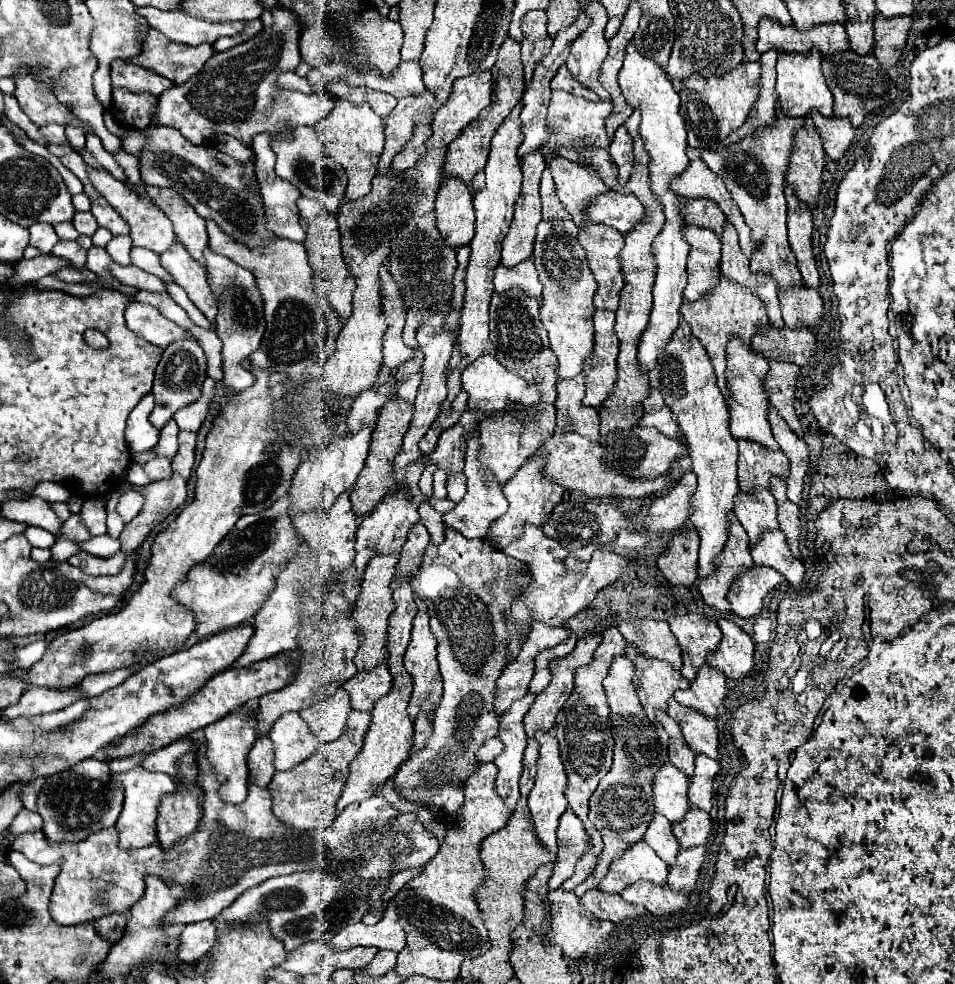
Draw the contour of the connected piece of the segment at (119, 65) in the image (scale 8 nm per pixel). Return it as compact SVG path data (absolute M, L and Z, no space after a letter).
M114 59L112 63L112 87L126 87L128 91L142 93L150 91L152 95L162 95L170 89L170 79L156 75L154 71L140 67L136 63L128 63L124 59Z

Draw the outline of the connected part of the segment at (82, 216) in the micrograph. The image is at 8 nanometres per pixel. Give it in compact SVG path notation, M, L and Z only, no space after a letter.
M76 211L72 223L74 223L74 227L76 227L76 231L80 235L90 235L92 237L94 231L98 229L98 223L96 223L96 219L94 219L94 215L90 211L84 211L84 213Z

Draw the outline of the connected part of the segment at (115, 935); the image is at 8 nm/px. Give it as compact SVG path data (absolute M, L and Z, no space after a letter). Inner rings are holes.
M113 913L112 915L108 915L100 918L98 923L100 924L100 929L98 929L98 925L96 925L96 921L94 921L94 927L96 927L96 931L98 931L98 935L104 939L104 941L108 941L108 943L118 943L122 937L124 937L124 931L126 931L128 917L125 913Z

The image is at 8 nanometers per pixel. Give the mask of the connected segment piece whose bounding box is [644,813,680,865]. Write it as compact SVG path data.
M654 813L646 833L644 833L644 841L656 851L656 855L666 861L668 865L674 863L676 855L678 855L678 841L674 839L672 835L672 829L670 829L670 821L666 817L662 817L660 813Z

